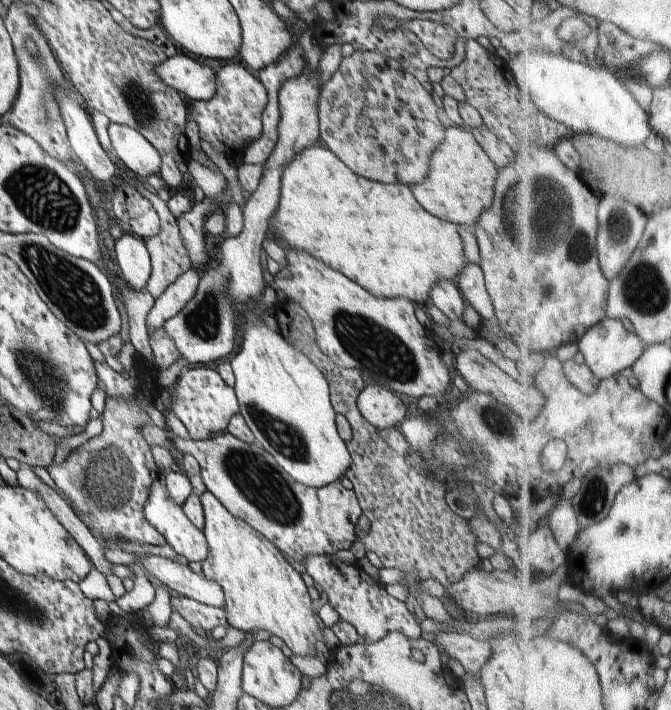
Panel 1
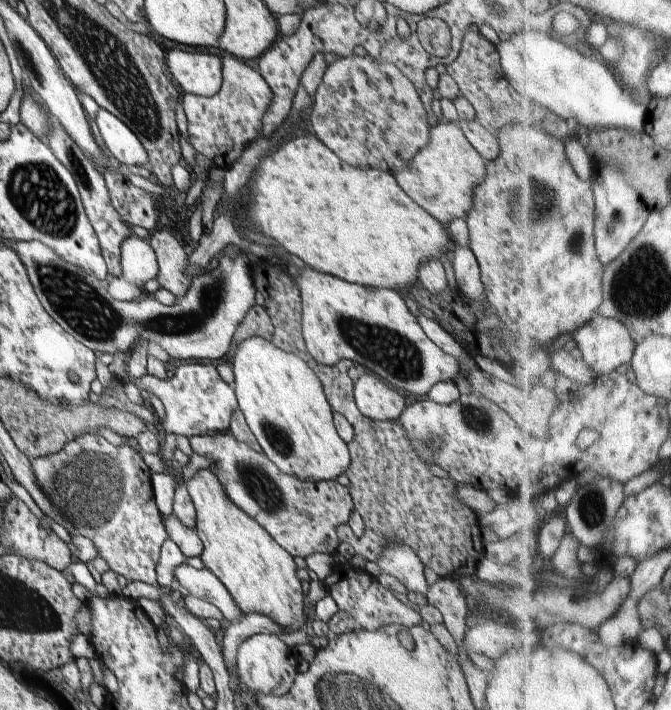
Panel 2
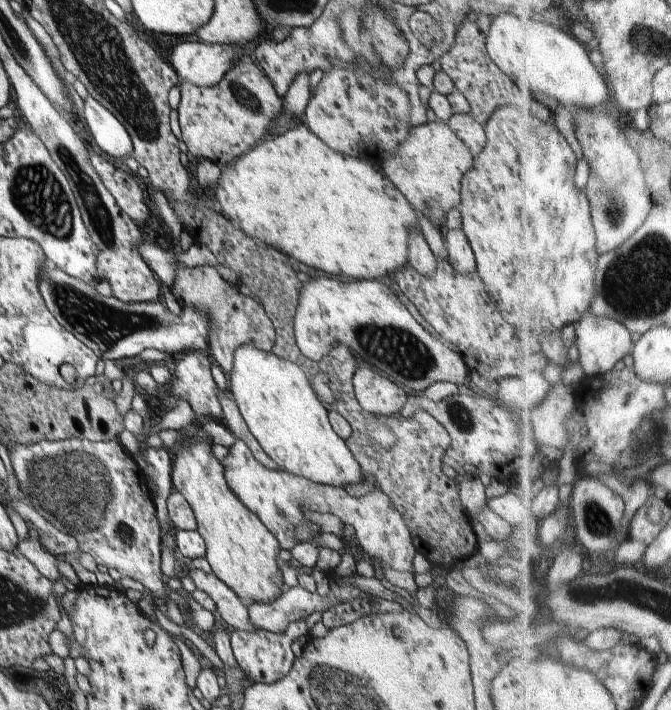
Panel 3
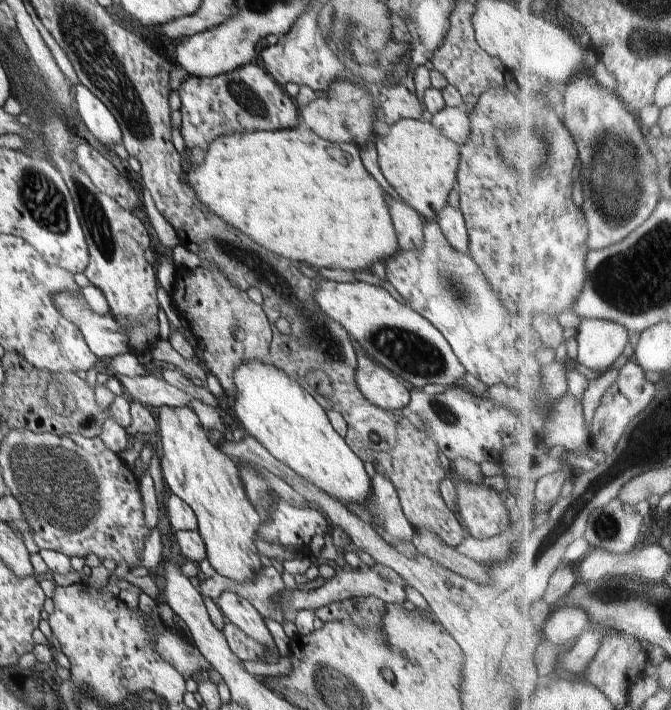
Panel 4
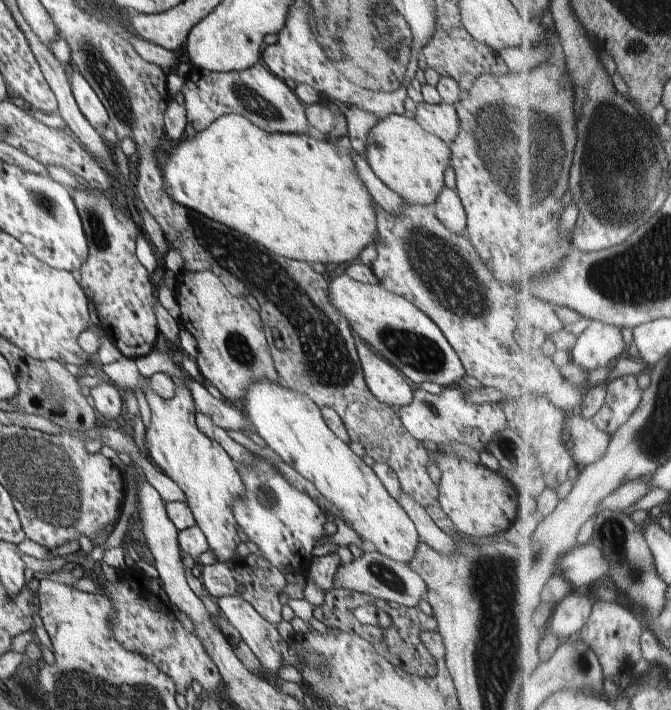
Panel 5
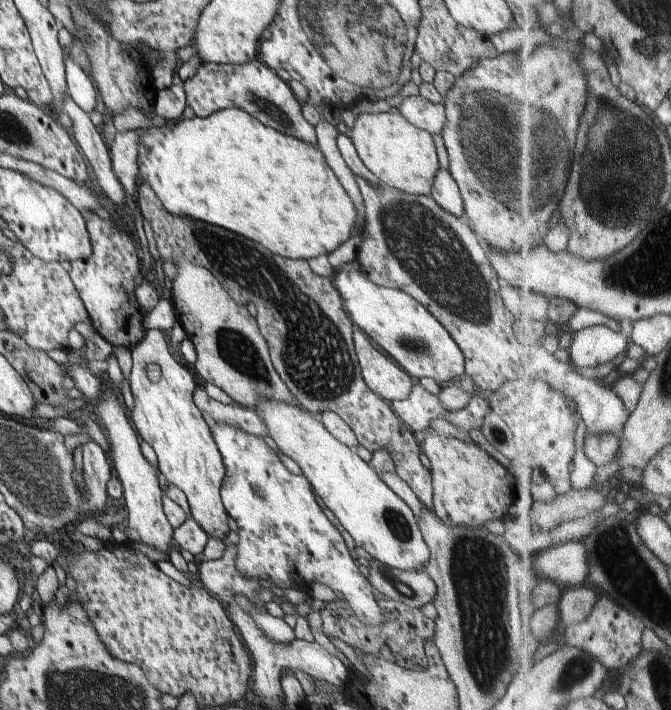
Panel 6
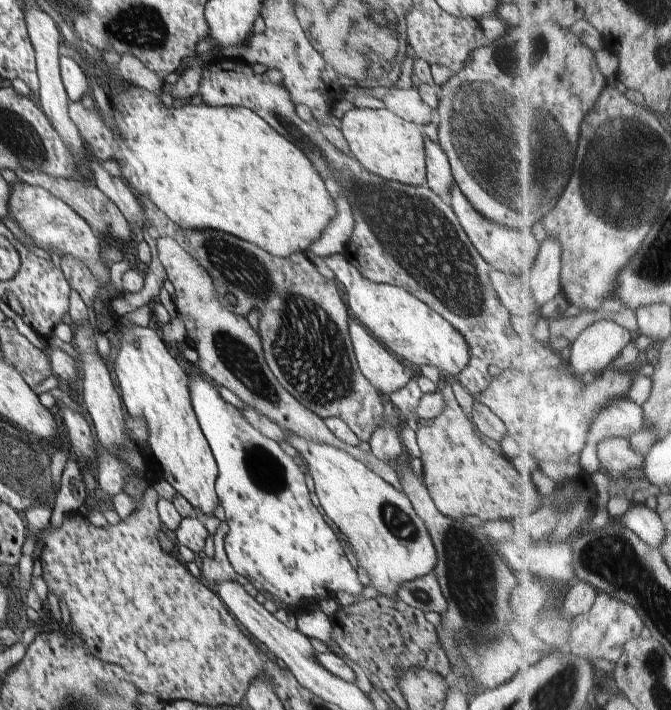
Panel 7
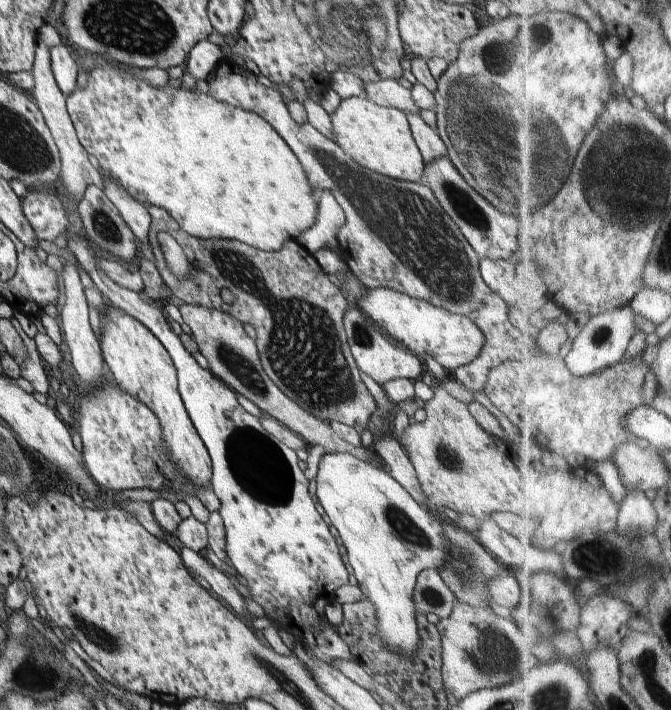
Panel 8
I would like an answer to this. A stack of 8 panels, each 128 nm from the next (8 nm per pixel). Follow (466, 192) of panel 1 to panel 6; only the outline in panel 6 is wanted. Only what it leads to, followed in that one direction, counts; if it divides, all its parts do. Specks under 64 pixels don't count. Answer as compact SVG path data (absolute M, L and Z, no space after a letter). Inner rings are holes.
M397 111L365 113L356 118L351 138L366 168L375 174L382 184L411 195L431 196L440 166L434 139L429 132L414 126Z

